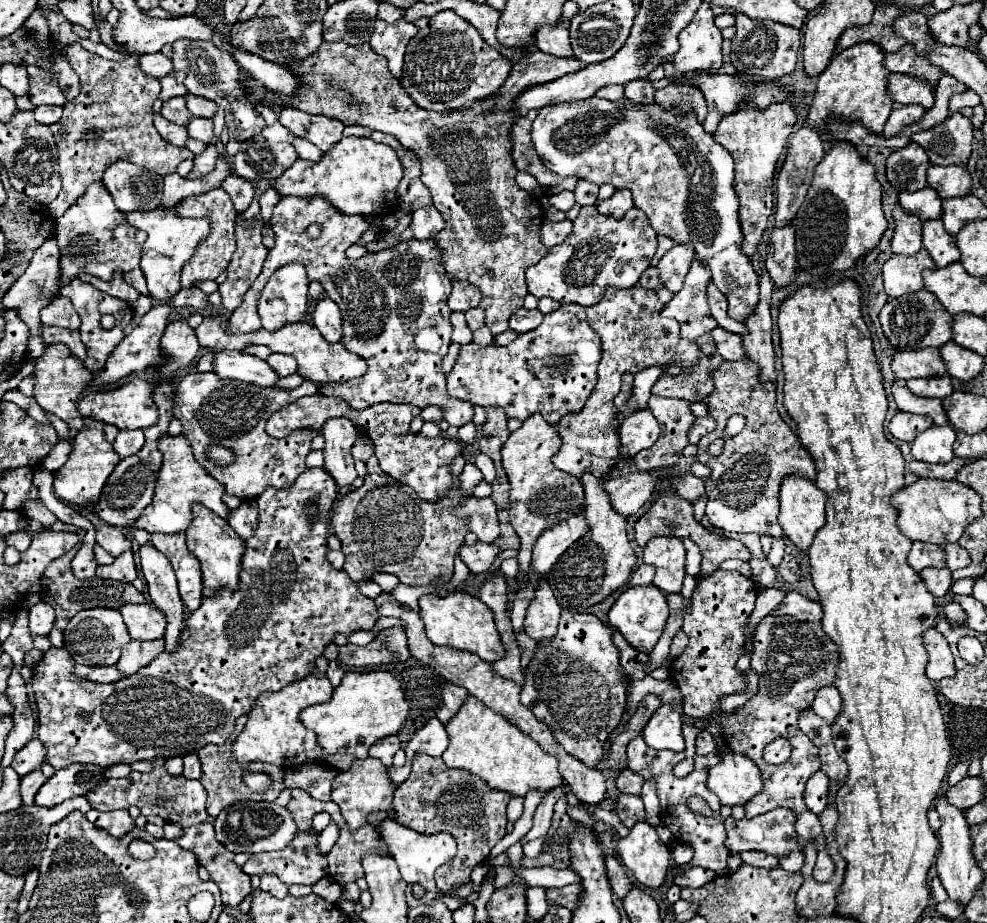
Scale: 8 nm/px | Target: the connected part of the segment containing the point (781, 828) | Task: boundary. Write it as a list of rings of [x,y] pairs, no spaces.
[[[774,809],[774,811],[768,811],[760,817],[754,817],[754,819],[740,819],[736,821],[734,817],[728,817],[726,819],[726,849],[732,851],[732,853],[742,853],[742,851],[768,851],[776,857],[782,857],[782,855],[788,855],[788,851],[794,851],[794,849],[800,849],[800,845],[796,843],[796,831],[794,831],[794,823],[788,821],[788,813],[794,813],[790,809]]]

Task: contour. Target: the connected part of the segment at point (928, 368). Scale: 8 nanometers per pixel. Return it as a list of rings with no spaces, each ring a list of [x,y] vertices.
[[[940,349],[898,351],[892,357],[892,371],[896,379],[908,381],[914,377],[940,377],[946,373],[946,365],[940,357]]]

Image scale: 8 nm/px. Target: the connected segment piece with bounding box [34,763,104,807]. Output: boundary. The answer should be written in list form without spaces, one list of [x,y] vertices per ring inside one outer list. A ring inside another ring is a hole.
[[[80,763],[60,769],[40,787],[34,803],[40,807],[54,807],[70,797],[86,795],[98,781],[102,781],[102,771],[104,769],[100,767]]]

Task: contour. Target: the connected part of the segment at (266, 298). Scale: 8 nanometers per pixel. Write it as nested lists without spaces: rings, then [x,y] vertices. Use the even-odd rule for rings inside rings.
[[[288,263],[280,267],[260,295],[258,313],[262,327],[276,331],[284,323],[302,321],[308,309],[308,275],[302,263]]]

